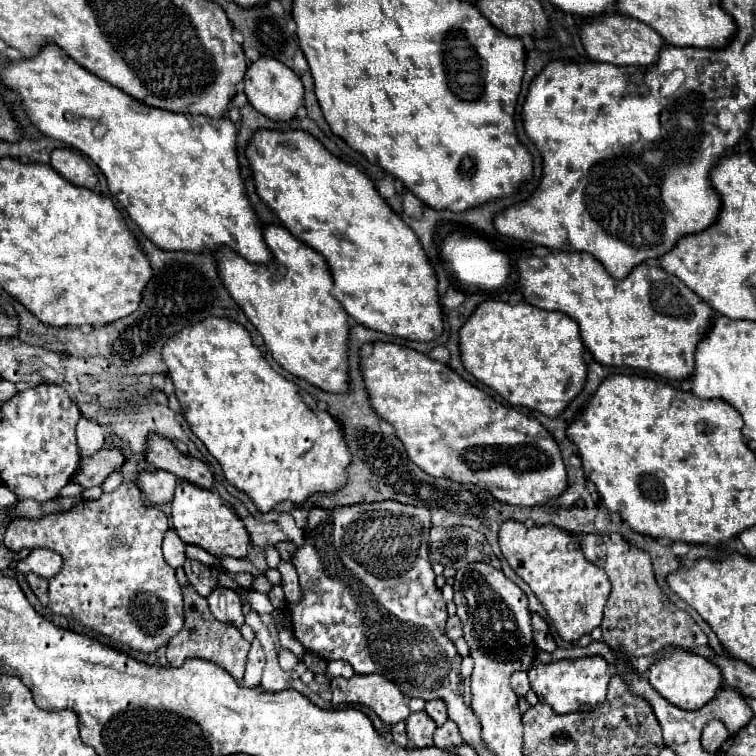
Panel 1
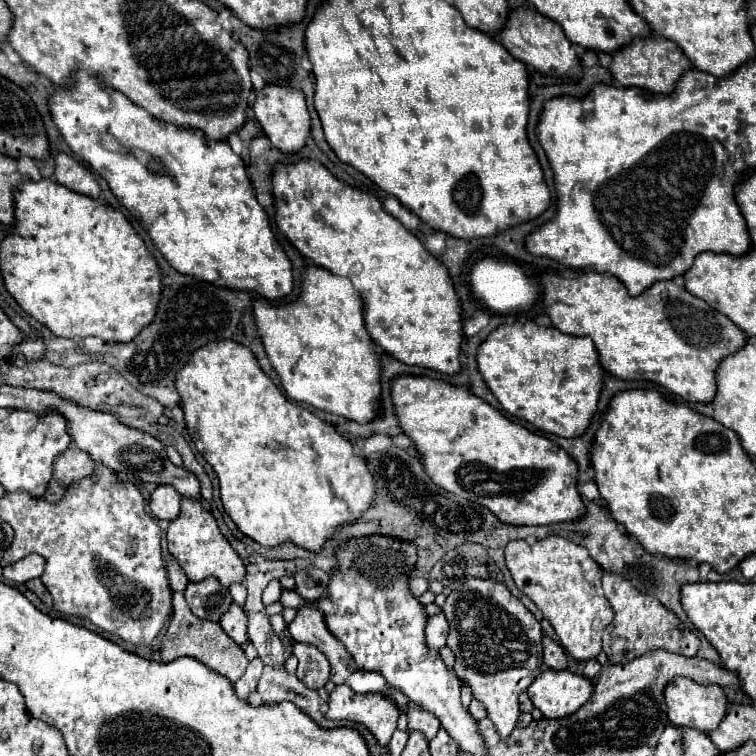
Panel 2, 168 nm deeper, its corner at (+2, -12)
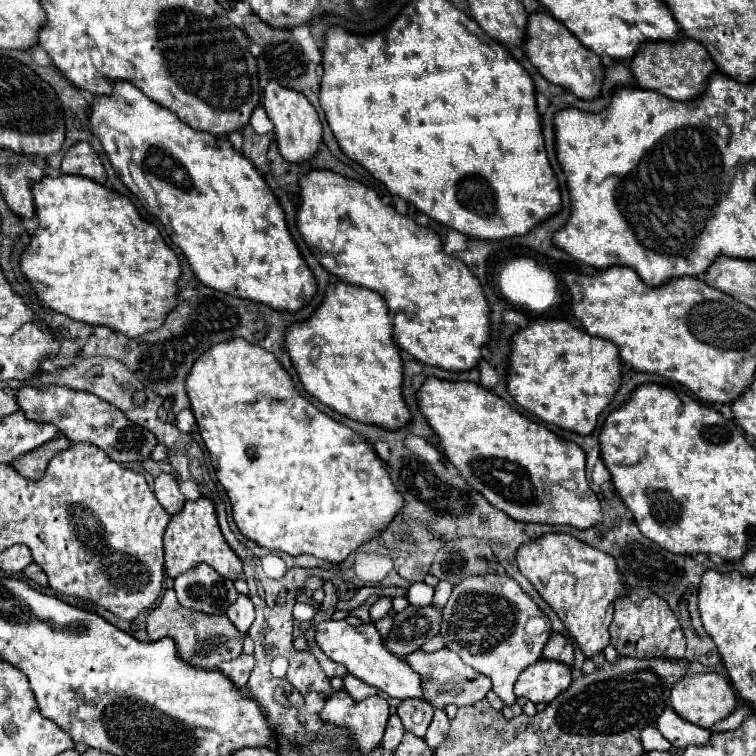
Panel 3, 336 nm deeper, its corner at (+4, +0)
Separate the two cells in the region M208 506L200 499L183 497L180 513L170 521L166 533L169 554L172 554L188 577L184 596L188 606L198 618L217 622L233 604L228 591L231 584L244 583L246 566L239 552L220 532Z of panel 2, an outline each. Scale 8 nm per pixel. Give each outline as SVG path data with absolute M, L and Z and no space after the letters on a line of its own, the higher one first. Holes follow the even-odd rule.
M183 497L180 504L180 513L170 521L166 533L169 554L172 554L182 567L188 581L199 582L214 577L225 587L231 584L244 583L246 566L239 552L231 546L228 539L220 532L208 506L200 499Z
M212 576L199 582L189 581L183 593L195 616L214 622L233 604L228 587L222 586L220 581Z

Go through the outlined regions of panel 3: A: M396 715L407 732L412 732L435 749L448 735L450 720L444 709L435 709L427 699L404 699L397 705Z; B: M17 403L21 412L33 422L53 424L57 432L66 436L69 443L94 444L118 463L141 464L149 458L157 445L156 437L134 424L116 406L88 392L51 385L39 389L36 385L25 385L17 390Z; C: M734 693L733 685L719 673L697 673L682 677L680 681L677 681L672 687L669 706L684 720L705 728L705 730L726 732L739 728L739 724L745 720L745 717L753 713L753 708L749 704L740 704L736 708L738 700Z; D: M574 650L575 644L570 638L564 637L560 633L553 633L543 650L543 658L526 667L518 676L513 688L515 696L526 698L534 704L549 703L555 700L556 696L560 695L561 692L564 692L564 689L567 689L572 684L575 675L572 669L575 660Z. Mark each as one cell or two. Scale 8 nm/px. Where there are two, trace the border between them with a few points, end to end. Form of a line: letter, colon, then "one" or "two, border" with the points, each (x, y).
A: two, border (435, 709), (429, 723), (423, 737)
B: one
C: two, border (735, 707), (725, 718), (718, 721), (712, 729)
D: two, border (543, 658), (560, 661), (571, 668)

